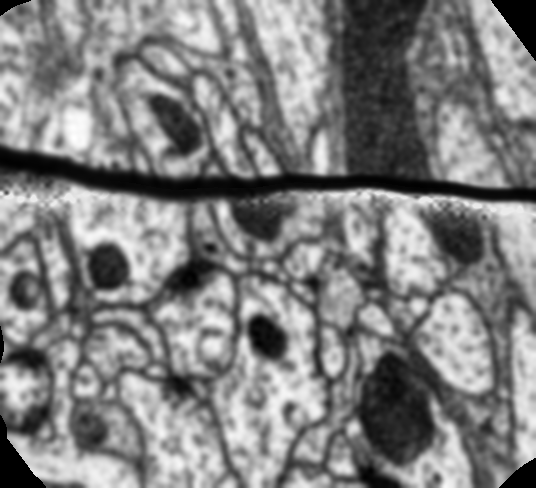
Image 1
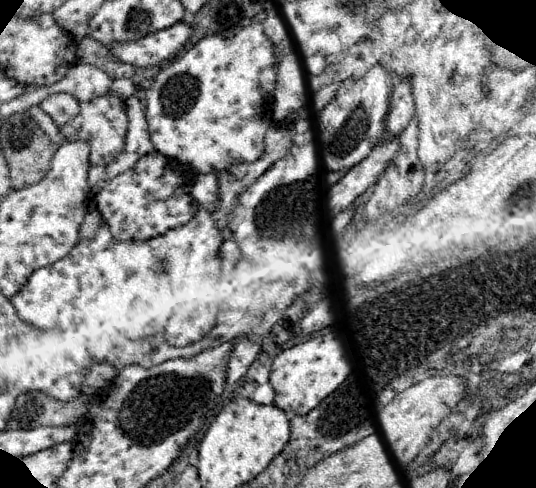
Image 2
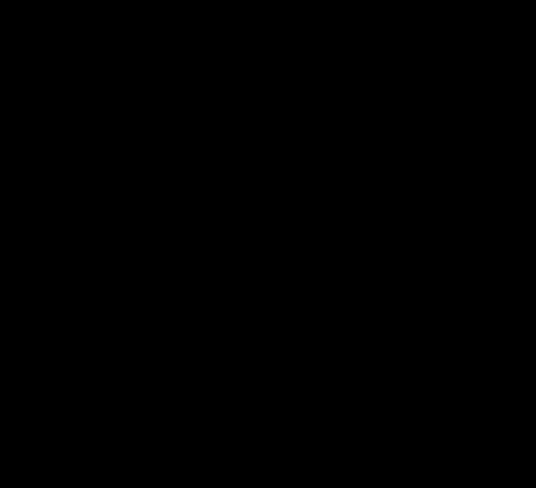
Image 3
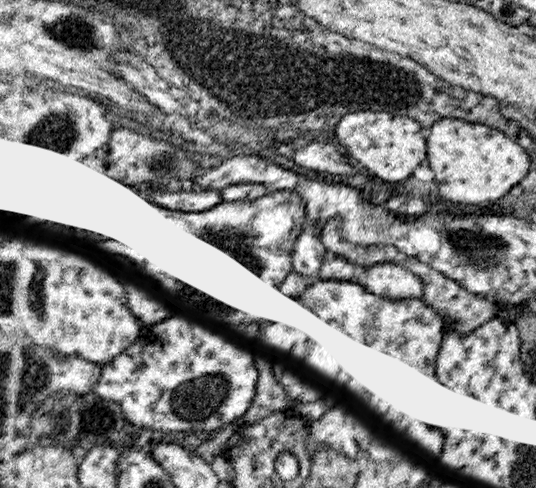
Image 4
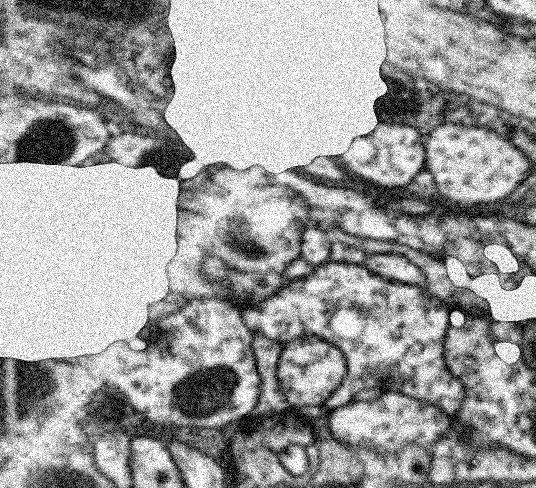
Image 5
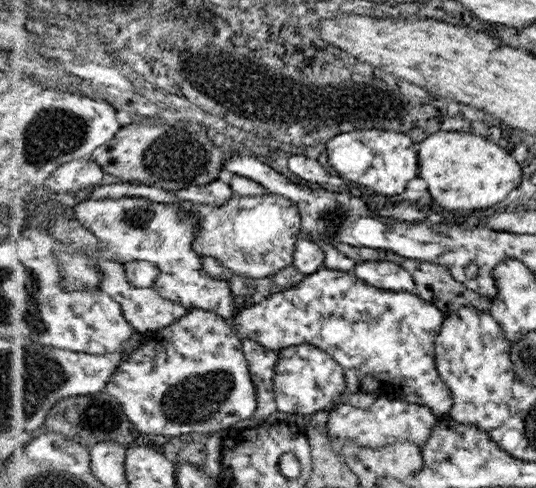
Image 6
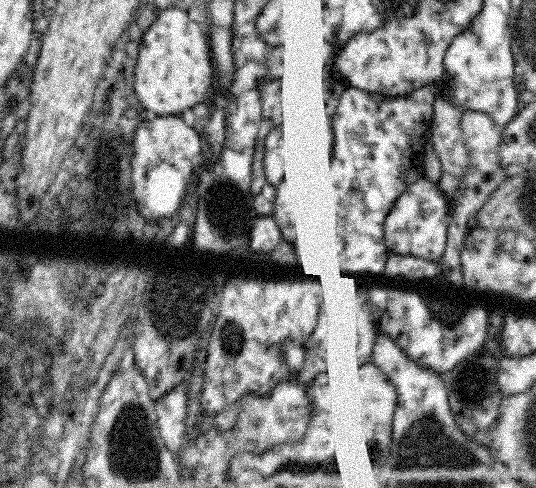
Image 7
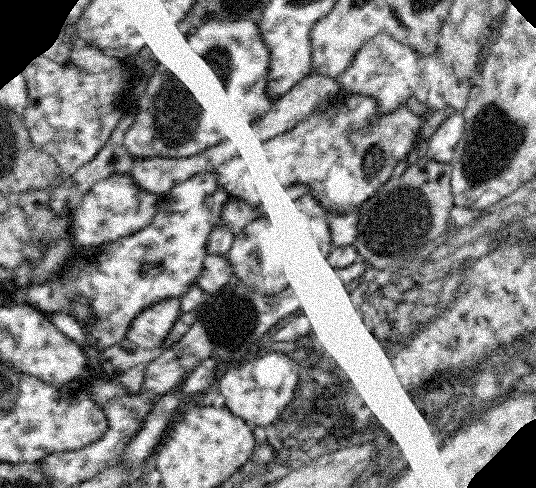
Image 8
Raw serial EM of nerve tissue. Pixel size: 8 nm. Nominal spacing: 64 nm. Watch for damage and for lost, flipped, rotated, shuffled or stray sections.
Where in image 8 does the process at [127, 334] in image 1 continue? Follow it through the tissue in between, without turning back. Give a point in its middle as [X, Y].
[71, 114]

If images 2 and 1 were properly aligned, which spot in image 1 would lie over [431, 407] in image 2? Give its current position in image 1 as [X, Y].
[465, 149]

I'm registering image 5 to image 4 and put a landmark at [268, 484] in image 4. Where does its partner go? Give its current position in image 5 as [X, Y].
[274, 478]

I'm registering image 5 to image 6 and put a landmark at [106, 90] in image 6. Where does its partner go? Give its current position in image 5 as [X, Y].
[99, 98]

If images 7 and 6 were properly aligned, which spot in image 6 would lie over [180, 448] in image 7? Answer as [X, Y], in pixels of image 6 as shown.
[53, 184]

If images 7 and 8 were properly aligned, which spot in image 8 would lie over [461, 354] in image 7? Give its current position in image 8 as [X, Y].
[233, 25]

